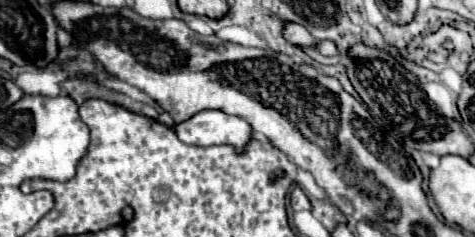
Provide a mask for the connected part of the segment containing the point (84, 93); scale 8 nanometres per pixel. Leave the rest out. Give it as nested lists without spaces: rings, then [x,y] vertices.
[[[75,78],[75,80],[69,80],[63,84],[65,92],[77,102],[77,104],[83,104],[85,100],[89,98],[103,98],[107,102],[113,102],[113,104],[119,104],[135,114],[143,114],[143,116],[149,116],[149,118],[157,118],[157,110],[153,106],[147,106],[147,104],[141,104],[141,102],[135,102],[131,100],[129,96],[125,94],[119,94],[115,90],[109,90],[105,86],[97,86],[95,82],[89,82],[85,78]]]

